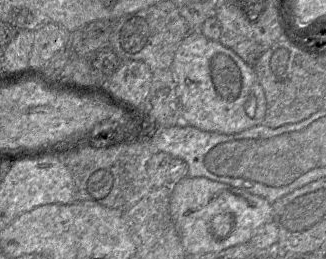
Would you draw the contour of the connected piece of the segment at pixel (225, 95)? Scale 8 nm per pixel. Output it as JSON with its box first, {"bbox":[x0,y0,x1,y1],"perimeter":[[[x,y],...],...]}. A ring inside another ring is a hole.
{"bbox":[171,30,266,135],"perimeter":[[[192,30],[175,53],[171,66],[176,79],[177,96],[181,106],[181,121],[201,131],[233,135],[261,125],[266,115],[266,99],[253,66],[244,62],[220,41],[206,38],[199,30]]]}

